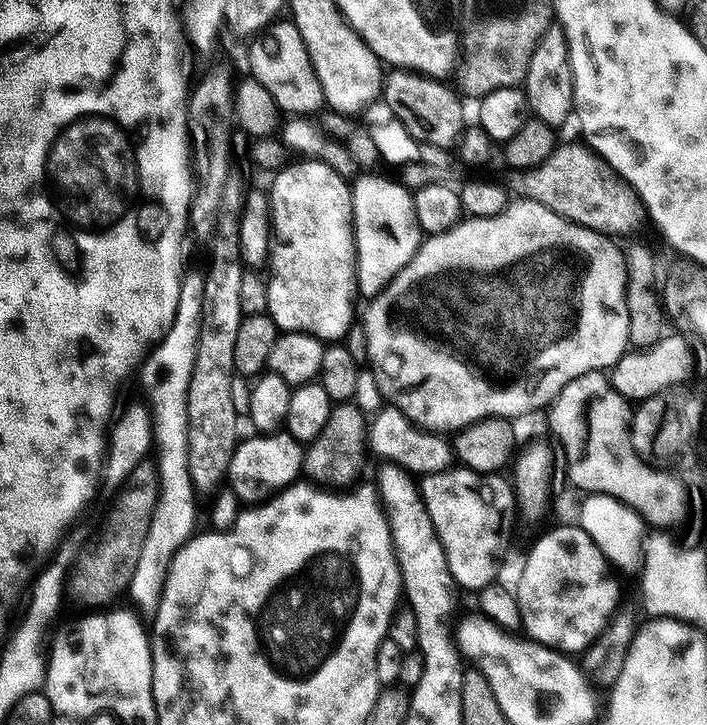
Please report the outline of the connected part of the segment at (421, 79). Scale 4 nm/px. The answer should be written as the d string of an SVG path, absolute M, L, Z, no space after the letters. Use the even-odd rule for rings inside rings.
M393 67L384 77L382 101L389 108L391 119L397 120L422 144L451 149L466 127L461 97L444 85L440 78L422 76L406 68Z

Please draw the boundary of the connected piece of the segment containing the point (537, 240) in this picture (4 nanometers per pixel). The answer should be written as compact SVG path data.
M523 198L513 199L498 214L464 218L442 234L421 239L414 258L410 258L403 270L383 291L371 297L367 304L368 309L362 317L368 347L367 363L371 371L378 374L385 401L391 402L408 420L419 428L427 428L429 432L455 434L461 428L491 416L517 418L535 408L547 409L562 386L566 386L566 382L574 382L574 378L582 374L612 369L630 348L626 314L626 266L621 245L613 237L603 236L586 226L570 222L562 218L562 214L554 214L554 210L542 206L542 202Z

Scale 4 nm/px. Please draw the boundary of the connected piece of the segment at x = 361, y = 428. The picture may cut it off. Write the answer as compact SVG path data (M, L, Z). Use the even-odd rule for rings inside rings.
M355 402L333 403L330 418L326 418L326 426L322 426L322 434L305 447L303 475L322 486L340 488L351 485L364 464L369 423L369 417Z

